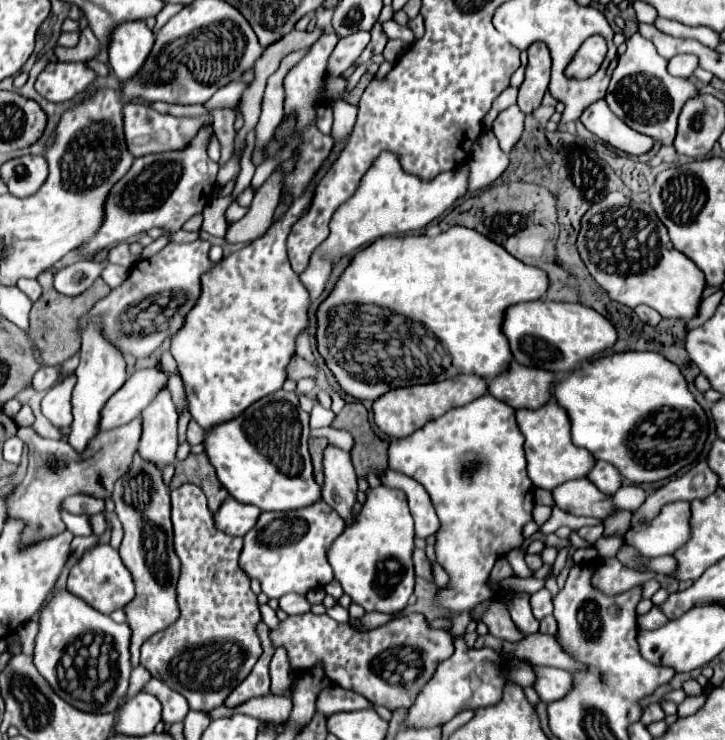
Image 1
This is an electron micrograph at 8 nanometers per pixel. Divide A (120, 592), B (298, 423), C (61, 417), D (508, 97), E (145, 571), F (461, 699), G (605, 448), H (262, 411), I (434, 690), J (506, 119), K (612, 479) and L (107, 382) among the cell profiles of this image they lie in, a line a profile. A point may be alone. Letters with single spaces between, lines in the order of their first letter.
A
B H
C
D
E
F I
G
J
K
L

